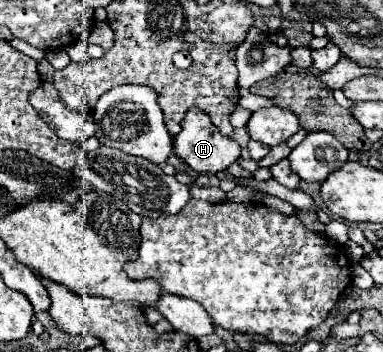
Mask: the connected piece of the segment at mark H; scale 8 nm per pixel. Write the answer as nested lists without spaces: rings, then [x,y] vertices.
[[[196,108],[188,110],[180,126],[182,126],[180,134],[174,136],[174,154],[182,158],[192,170],[204,172],[204,174],[216,174],[226,170],[232,162],[240,158],[240,146],[234,140],[222,136],[202,110],[196,110]]]

